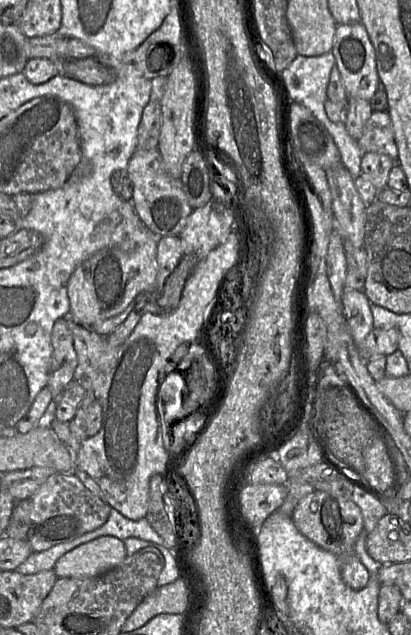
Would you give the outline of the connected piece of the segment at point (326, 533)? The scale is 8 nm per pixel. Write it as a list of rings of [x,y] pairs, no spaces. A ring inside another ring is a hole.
[[[315,490],[298,502],[292,519],[305,537],[341,558],[341,576],[346,585],[354,590],[366,587],[372,575],[354,553],[354,544],[364,530],[362,512],[354,502],[344,497]]]

